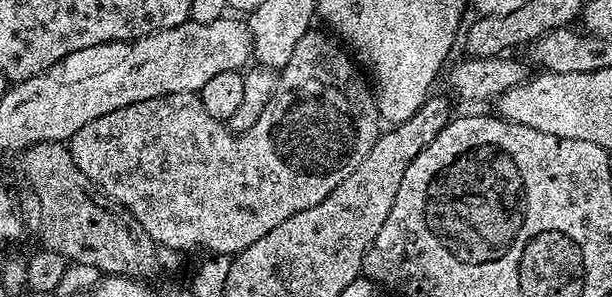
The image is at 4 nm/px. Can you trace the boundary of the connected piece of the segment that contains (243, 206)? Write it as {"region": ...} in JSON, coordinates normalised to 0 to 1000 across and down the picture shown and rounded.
{"region":[[[508,94],[498,111],[495,135],[482,148],[482,175],[475,175],[475,202],[469,202],[469,215],[459,226],[453,249],[453,293],[446,303],[443,337],[436,337],[436,364],[423,377],[423,404],[417,404],[417,418],[410,418],[404,444],[361,451],[363,414],[356,411],[351,391],[338,391],[327,327],[317,306],[301,303],[253,337],[234,337],[227,350],[208,350],[208,364],[175,377],[175,391],[162,391],[162,404],[149,404],[145,418],[136,418],[136,431],[129,431],[129,444],[123,444],[119,465],[111,475],[113,512],[137,593],[152,609],[160,640],[173,660],[185,667],[201,700],[208,700],[214,727],[221,727],[221,741],[234,754],[240,795],[247,795],[250,815],[263,818],[294,848],[306,848],[324,828],[328,842],[343,842],[338,848],[348,862],[386,862],[394,842],[402,842],[405,828],[417,822],[423,795],[436,795],[443,768],[462,754],[462,741],[475,741],[482,714],[515,700],[521,673],[528,673],[549,626],[560,620],[560,606],[567,606],[567,593],[574,593],[574,579],[580,579],[580,566],[593,552],[600,512],[606,512],[606,498],[616,481],[619,461],[616,421],[624,421],[626,401],[616,380],[616,333],[611,306],[598,253],[587,232],[585,212],[536,111],[531,114],[523,114],[518,94]]]}

